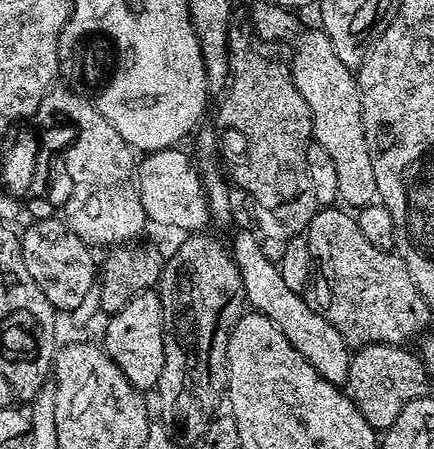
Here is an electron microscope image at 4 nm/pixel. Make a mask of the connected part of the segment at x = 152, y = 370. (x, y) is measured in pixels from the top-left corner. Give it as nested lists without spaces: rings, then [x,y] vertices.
[[[157,289],[141,290],[124,308],[109,315],[110,323],[106,326],[106,354],[124,372],[124,376],[136,389],[149,392],[153,391],[162,379],[166,353],[164,352],[164,312]]]

